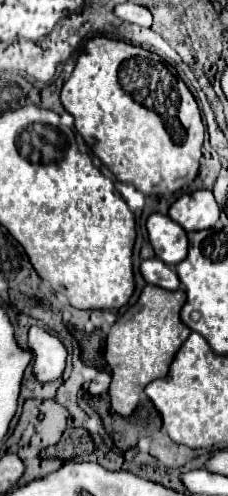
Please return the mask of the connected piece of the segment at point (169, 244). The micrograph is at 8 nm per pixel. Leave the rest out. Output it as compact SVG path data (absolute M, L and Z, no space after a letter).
M151 214L147 218L147 234L155 256L165 264L175 266L187 256L187 234L169 216Z

